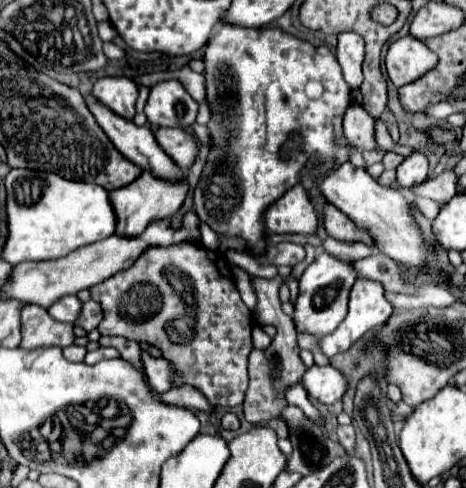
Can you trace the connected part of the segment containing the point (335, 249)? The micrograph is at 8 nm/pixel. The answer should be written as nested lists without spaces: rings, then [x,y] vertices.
[[[328,237],[323,242],[323,248],[328,254],[347,262],[353,262],[373,254],[373,250],[363,243],[349,245],[347,243],[339,242],[331,237]]]

